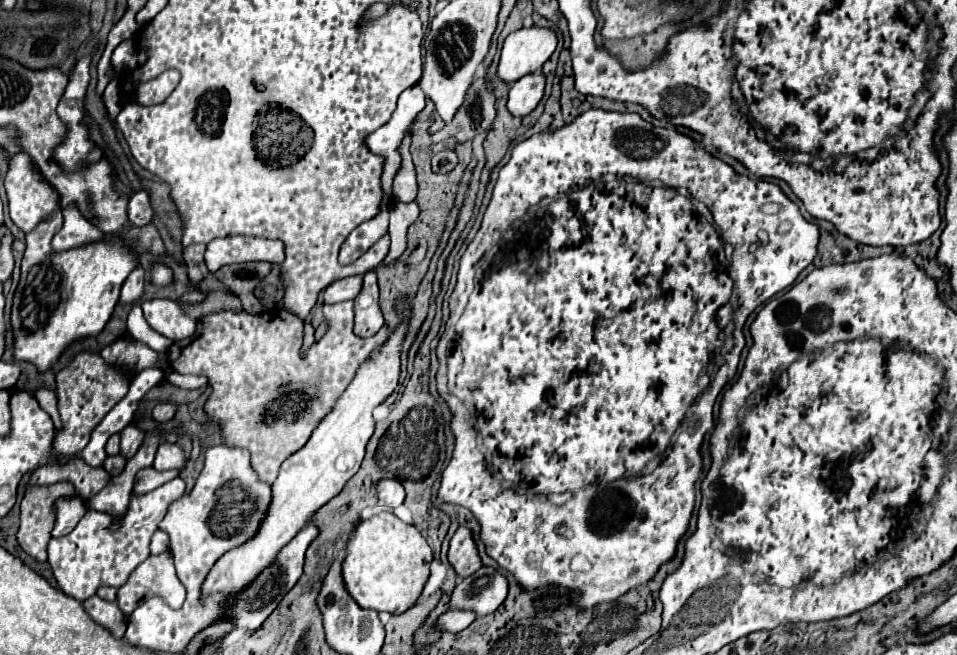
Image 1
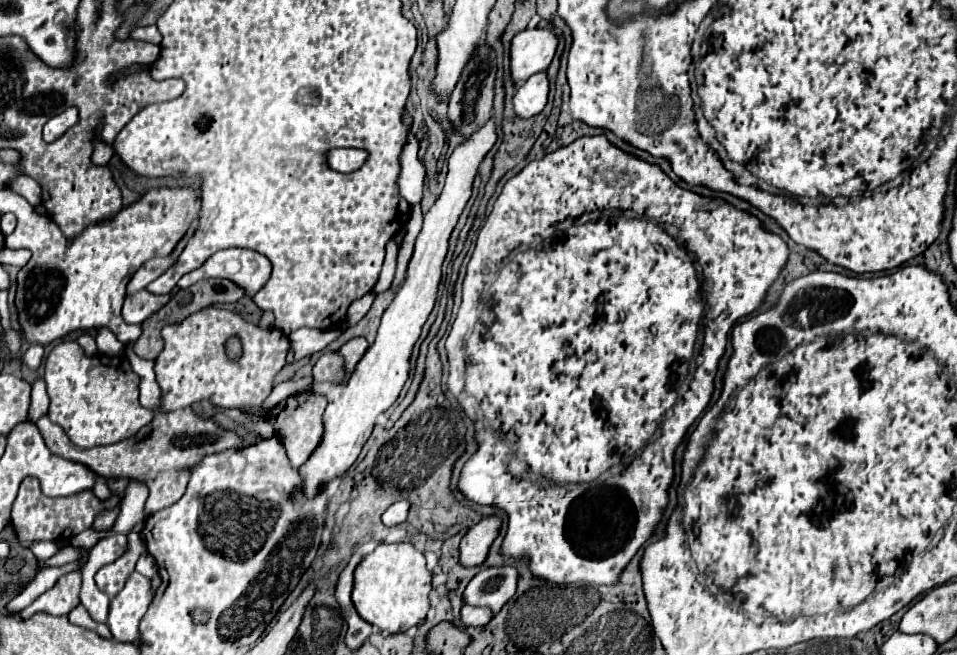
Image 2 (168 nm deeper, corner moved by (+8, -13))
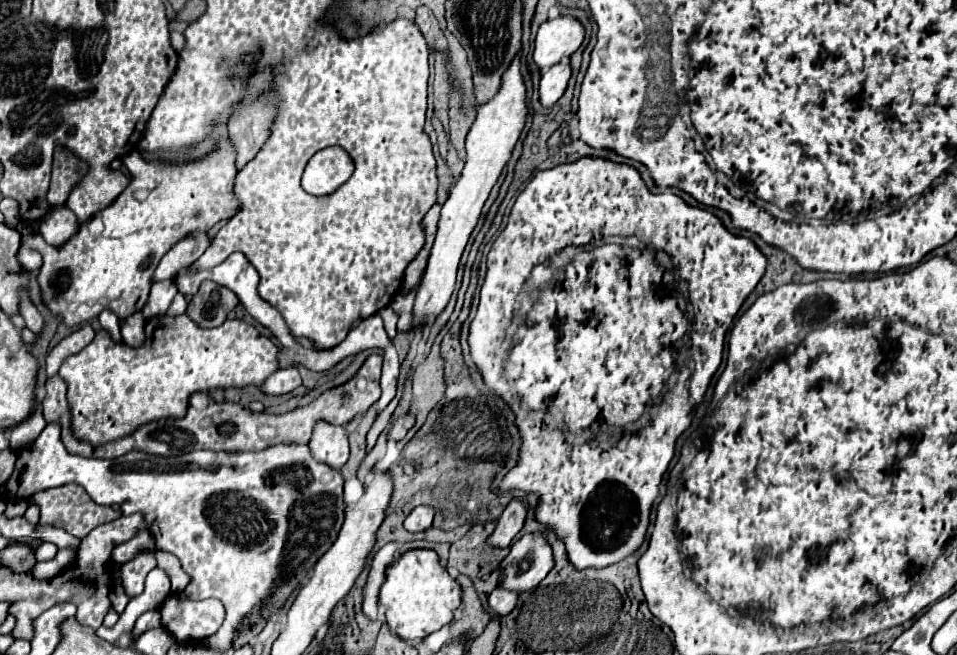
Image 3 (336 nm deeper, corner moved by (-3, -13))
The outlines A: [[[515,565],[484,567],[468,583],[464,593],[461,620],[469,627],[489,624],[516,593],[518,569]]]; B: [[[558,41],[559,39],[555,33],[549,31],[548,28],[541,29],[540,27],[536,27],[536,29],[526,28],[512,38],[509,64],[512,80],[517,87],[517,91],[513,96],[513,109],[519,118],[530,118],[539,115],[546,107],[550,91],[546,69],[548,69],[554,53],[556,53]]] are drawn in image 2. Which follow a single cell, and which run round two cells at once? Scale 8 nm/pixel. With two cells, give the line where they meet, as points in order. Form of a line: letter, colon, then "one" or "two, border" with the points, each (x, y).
A: two, border (465, 604), (485, 606), (495, 613)
B: two, border (545, 72), (543, 70), (534, 72), (516, 86)

